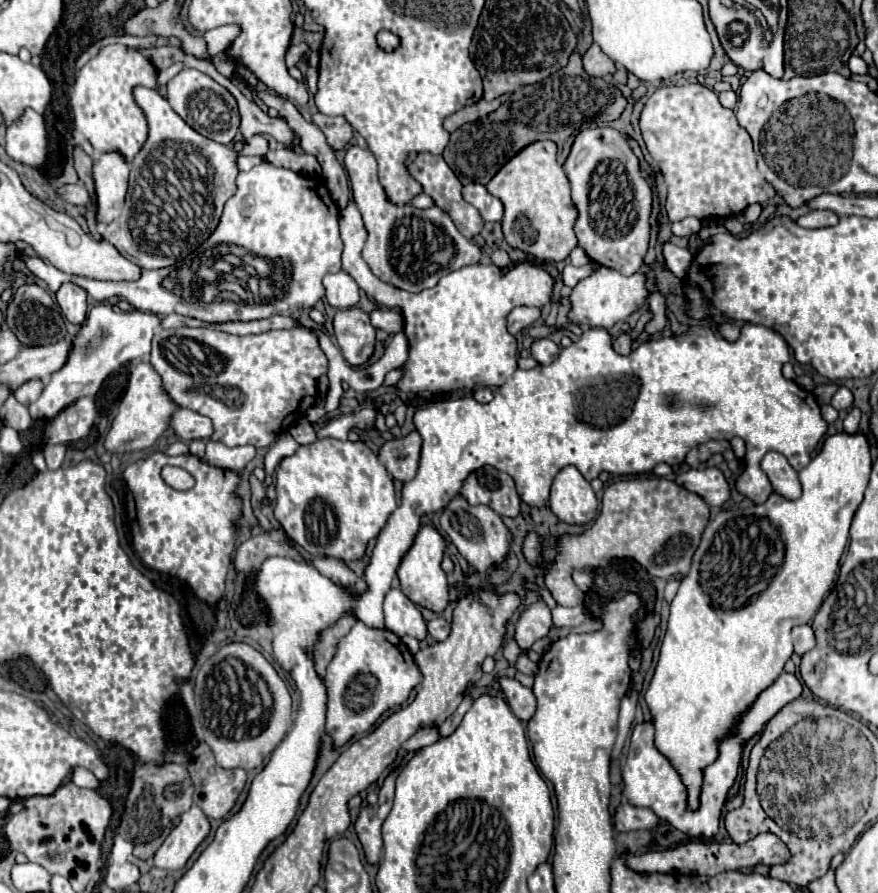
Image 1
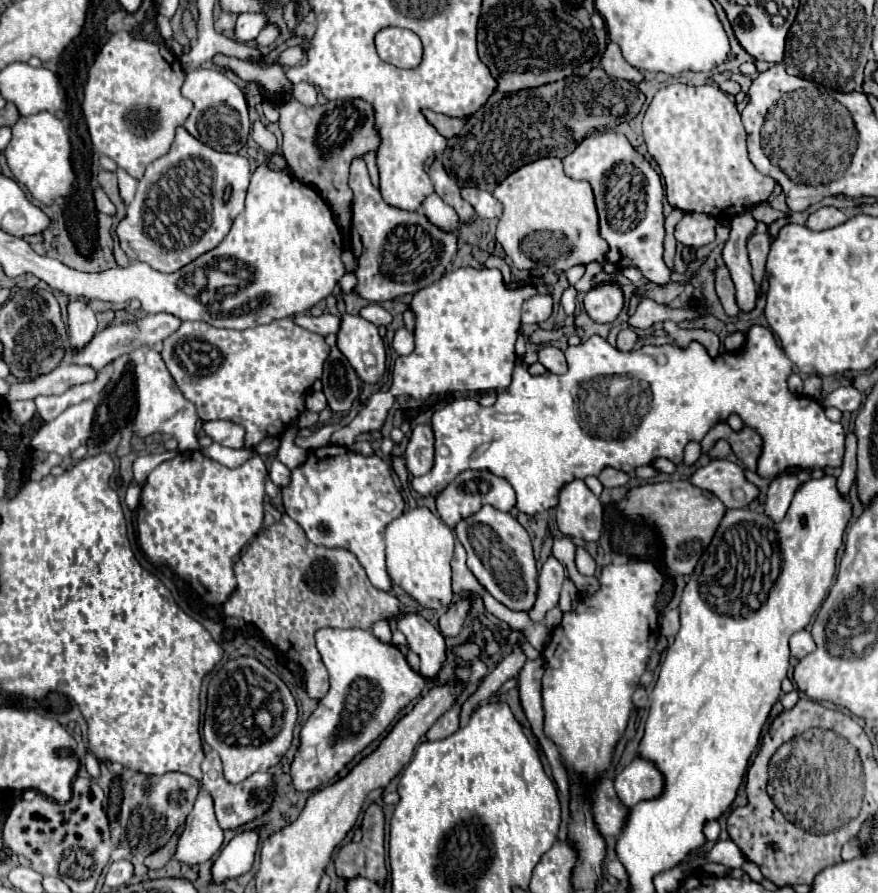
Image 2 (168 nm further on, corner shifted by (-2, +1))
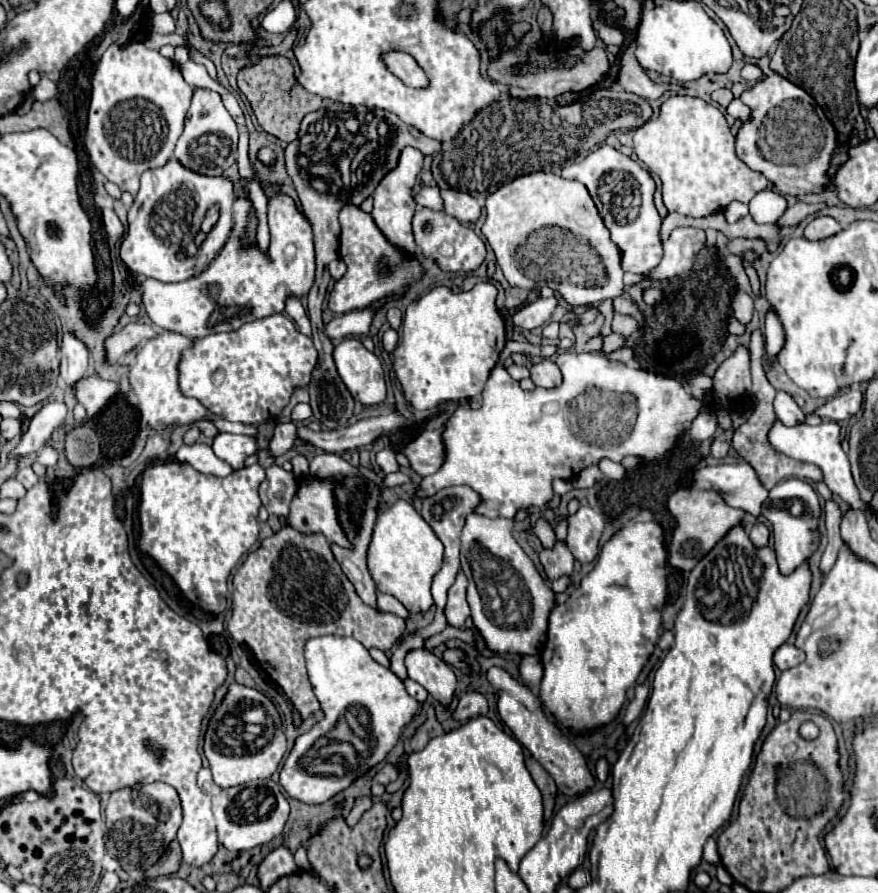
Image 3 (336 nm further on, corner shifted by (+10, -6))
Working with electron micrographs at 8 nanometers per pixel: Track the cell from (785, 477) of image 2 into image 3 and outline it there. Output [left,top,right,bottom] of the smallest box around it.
[750,522,770,548]

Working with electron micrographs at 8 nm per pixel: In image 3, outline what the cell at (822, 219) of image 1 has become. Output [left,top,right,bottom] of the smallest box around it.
[804,216,842,240]

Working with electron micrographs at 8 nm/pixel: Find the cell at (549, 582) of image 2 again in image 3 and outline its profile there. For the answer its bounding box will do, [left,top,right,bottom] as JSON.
[540,540,574,580]

